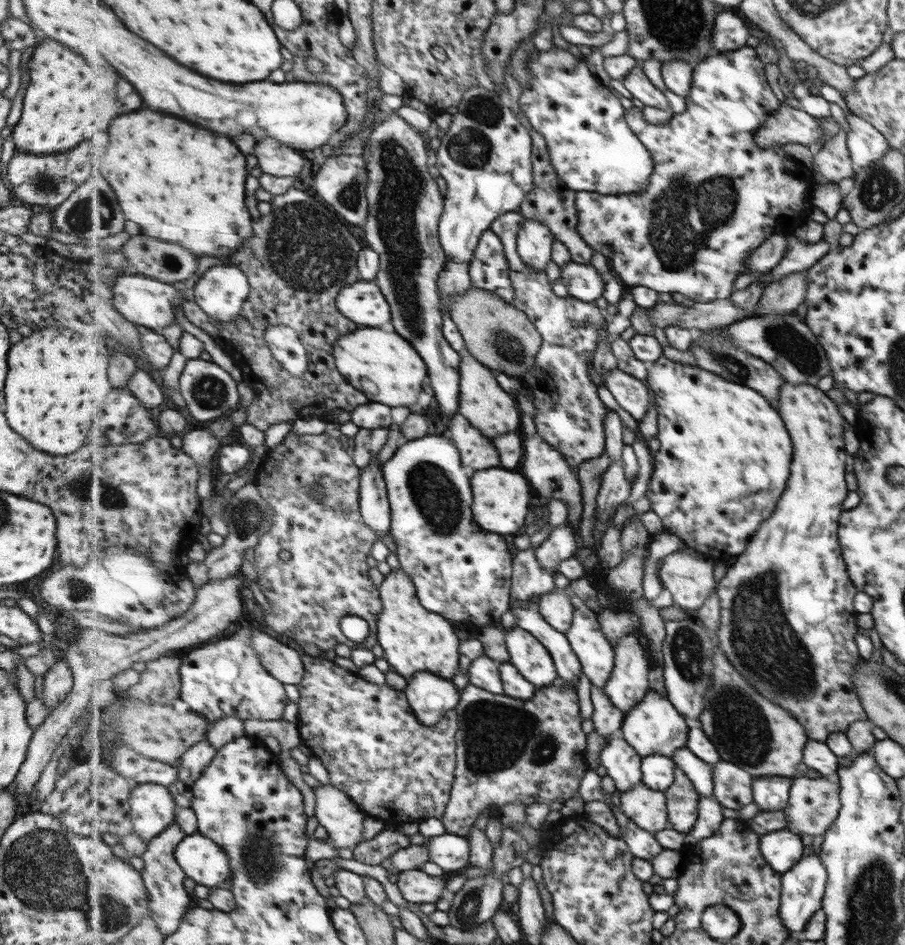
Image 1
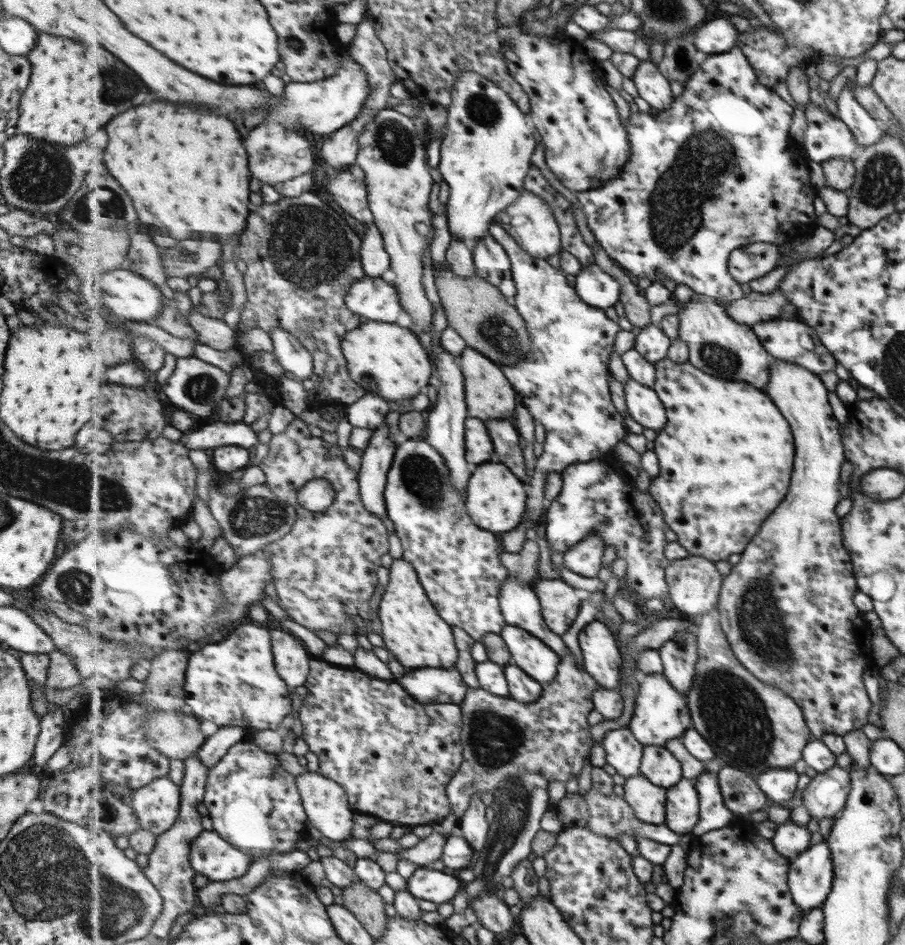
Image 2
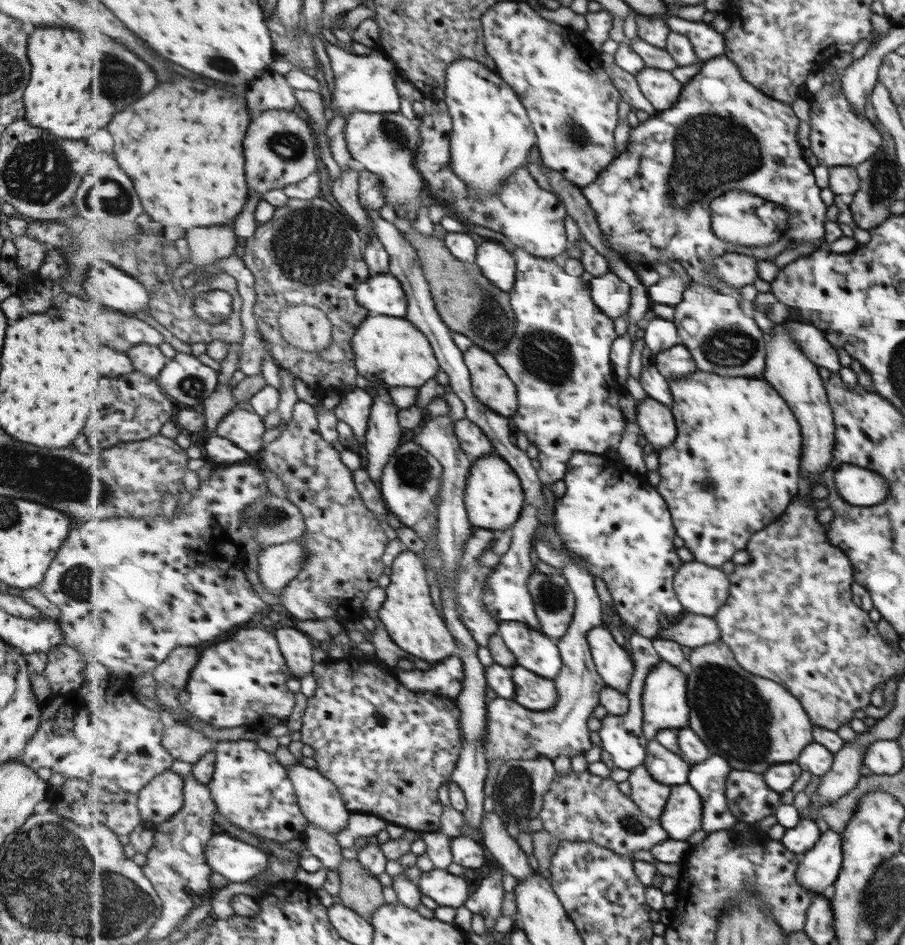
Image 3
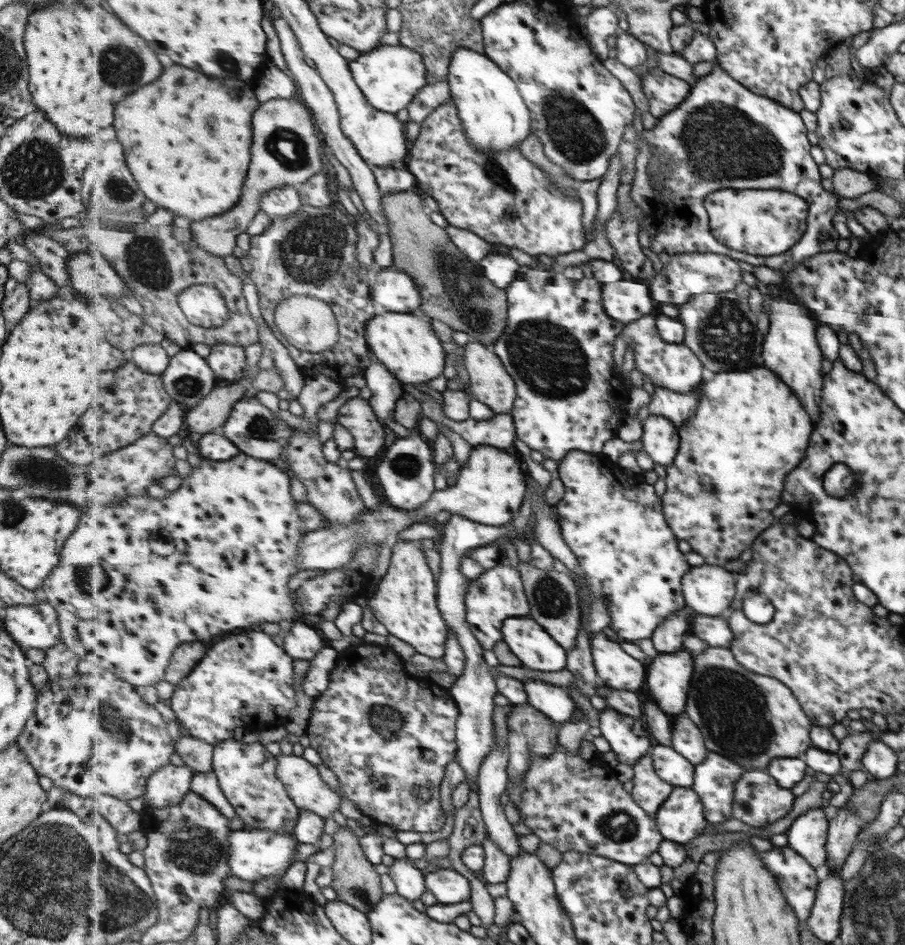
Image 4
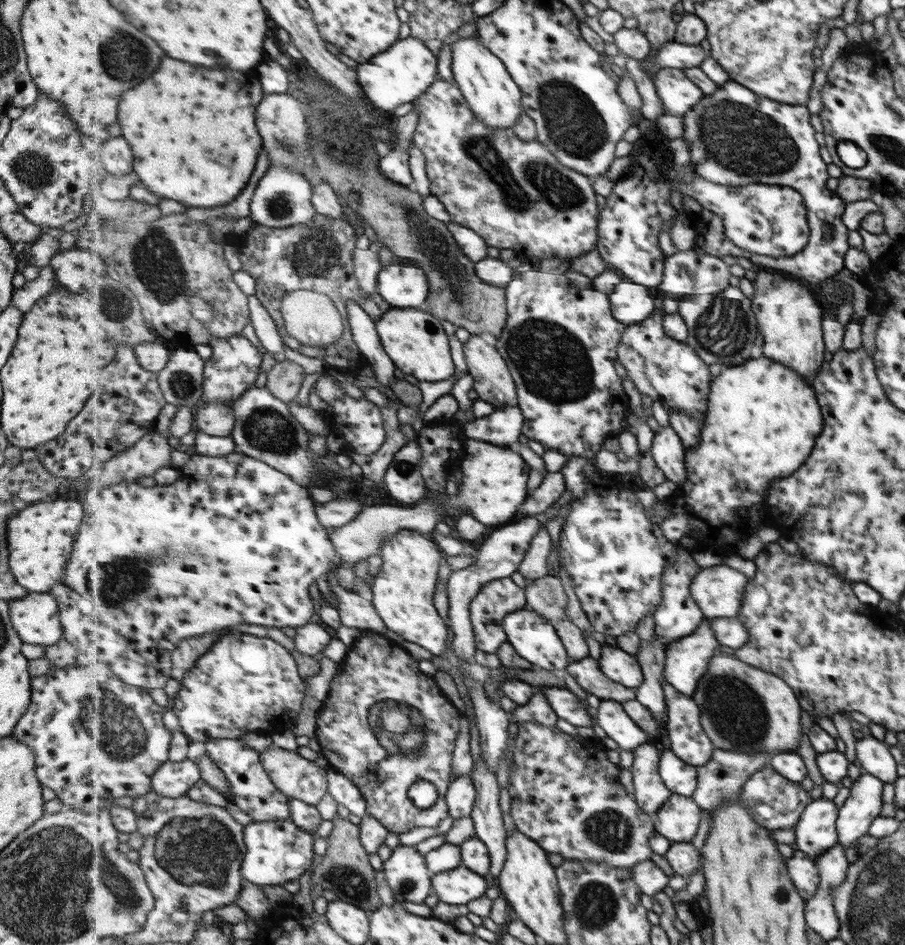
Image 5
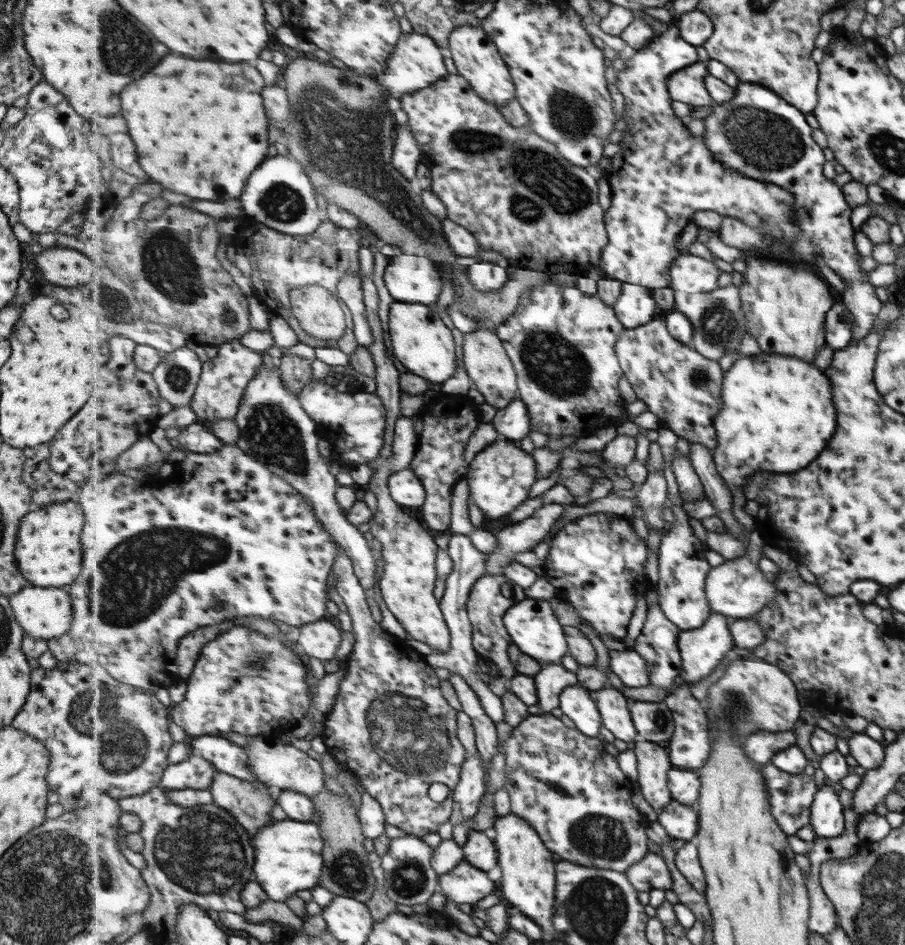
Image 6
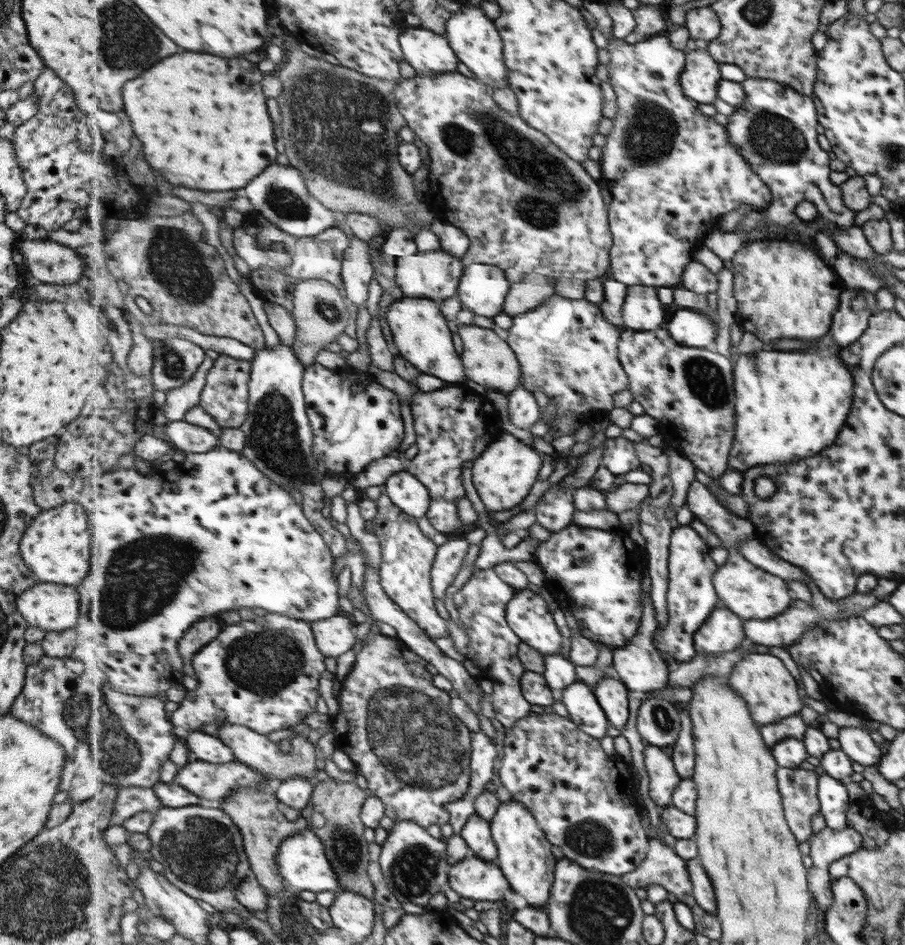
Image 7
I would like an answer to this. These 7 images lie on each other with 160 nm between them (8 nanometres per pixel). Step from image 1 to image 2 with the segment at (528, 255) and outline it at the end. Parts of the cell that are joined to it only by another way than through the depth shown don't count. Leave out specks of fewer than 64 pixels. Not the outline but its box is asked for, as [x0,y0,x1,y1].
[493,190,562,262]

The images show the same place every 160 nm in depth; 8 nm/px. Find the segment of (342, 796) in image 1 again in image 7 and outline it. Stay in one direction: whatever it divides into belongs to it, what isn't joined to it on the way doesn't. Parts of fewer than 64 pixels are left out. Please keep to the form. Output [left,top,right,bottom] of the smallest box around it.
[218,724,317,783]

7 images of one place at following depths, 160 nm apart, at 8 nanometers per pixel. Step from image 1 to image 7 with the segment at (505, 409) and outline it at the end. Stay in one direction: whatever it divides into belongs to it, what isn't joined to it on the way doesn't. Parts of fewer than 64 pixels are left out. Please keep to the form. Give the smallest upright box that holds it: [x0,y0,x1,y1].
[458,324,523,397]

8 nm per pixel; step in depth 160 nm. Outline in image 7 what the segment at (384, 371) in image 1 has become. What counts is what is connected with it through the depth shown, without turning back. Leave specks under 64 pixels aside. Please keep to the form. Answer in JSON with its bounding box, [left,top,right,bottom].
[386,295,470,384]

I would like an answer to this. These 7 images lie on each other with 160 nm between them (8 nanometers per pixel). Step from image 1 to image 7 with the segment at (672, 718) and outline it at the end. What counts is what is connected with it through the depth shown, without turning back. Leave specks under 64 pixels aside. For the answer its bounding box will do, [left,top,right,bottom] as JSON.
[695,605,748,656]

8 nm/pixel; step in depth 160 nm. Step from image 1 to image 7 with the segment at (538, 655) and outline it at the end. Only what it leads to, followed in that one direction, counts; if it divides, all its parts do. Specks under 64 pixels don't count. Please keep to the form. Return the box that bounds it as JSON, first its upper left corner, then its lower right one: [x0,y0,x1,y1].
[506,589,563,656]

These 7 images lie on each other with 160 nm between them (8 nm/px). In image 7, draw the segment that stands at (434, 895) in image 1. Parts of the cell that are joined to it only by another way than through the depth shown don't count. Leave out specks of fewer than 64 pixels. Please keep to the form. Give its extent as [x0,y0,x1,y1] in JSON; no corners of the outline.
[449,856,513,904]

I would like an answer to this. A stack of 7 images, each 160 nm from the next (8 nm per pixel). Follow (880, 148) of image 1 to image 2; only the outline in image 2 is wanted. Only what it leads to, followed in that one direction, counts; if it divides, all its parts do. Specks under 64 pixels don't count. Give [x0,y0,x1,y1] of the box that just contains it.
[836,81,883,147]

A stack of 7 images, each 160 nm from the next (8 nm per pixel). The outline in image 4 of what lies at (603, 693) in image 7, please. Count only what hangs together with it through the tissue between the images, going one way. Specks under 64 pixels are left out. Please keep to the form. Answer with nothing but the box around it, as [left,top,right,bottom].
[599,706,653,766]

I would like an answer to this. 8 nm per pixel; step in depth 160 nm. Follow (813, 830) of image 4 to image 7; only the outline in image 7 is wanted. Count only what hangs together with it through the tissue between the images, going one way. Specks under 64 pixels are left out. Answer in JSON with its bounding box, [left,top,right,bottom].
[817,773,847,830]

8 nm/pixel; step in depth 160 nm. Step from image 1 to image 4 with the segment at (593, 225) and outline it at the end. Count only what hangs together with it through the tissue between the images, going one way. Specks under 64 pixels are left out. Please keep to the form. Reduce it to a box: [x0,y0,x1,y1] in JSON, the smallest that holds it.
[642,63,840,276]

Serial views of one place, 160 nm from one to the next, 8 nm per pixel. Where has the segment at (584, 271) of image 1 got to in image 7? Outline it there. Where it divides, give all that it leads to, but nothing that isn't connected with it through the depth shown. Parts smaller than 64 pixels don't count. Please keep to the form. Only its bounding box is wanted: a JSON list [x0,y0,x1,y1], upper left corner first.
[623,286,670,331]

